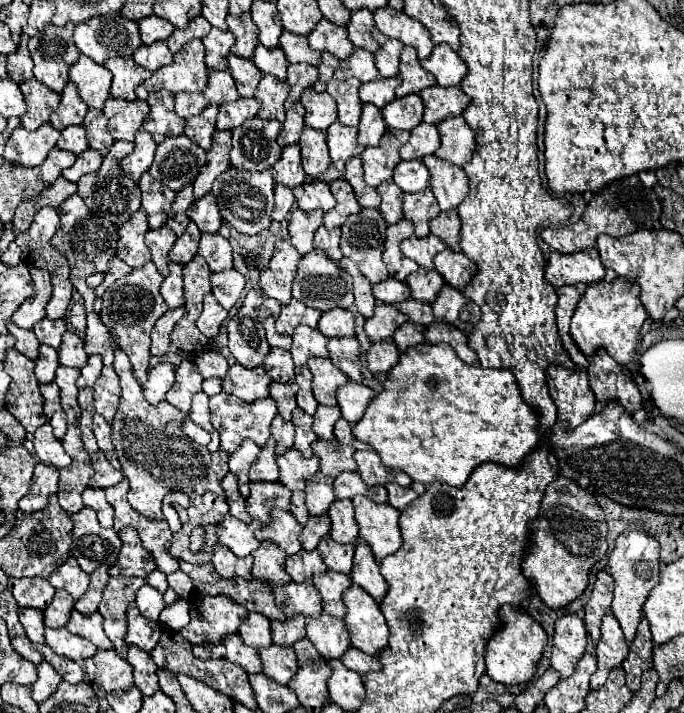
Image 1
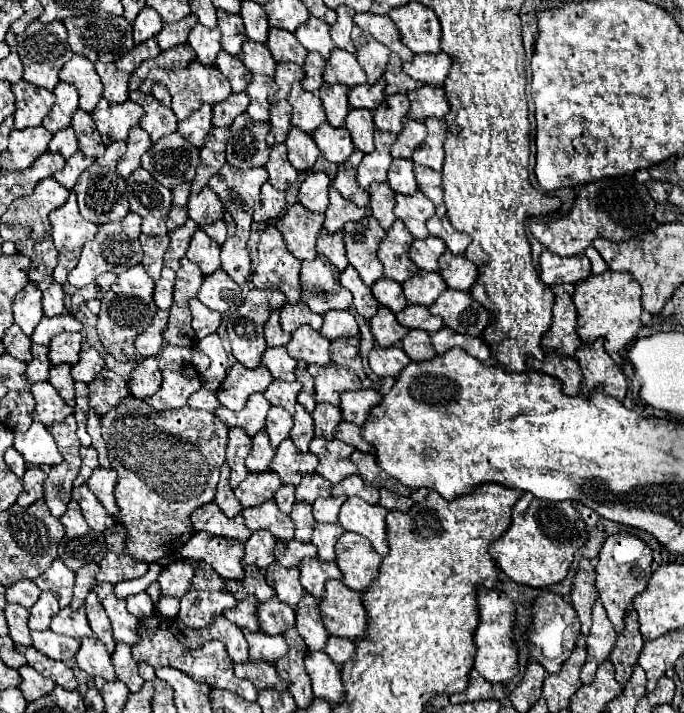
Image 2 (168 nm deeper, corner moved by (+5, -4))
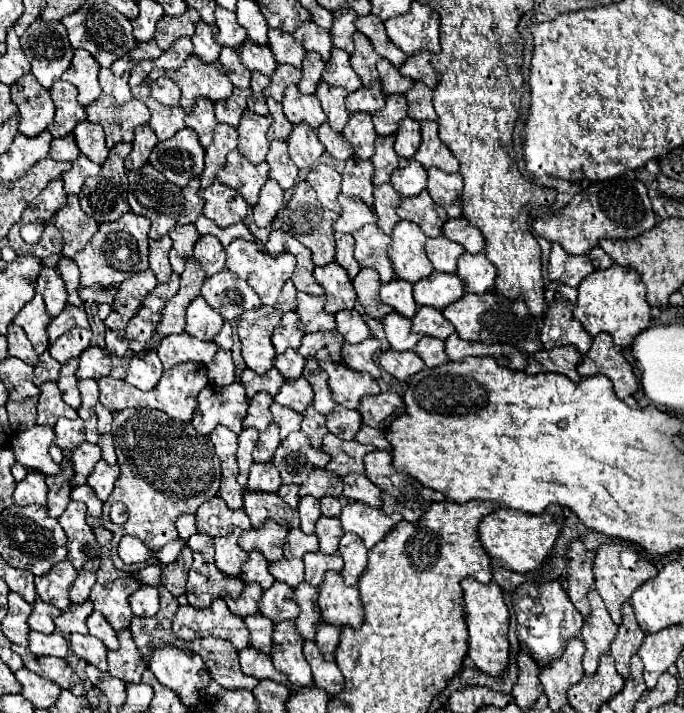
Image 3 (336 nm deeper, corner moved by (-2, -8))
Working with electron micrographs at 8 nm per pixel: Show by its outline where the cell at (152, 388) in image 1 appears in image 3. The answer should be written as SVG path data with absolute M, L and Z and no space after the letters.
M148 348L146 352L132 356L132 362L126 374L126 382L136 386L138 390L150 392L152 388L156 388L162 374L164 374L164 368L160 364L160 358L156 356L154 350Z

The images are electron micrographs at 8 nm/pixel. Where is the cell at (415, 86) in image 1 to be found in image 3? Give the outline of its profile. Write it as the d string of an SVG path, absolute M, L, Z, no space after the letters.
M382 58L378 62L378 72L380 72L380 82L384 86L384 94L386 96L390 96L390 94L404 94L404 92L408 92L414 86L414 80L402 76L398 72L398 68L392 66L390 60Z

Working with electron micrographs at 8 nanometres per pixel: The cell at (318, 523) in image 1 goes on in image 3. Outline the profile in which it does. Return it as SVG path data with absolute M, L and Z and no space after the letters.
M312 496L300 498L298 512L300 512L300 520L302 520L302 532L304 534L314 534L314 524L320 518L320 504L318 504L318 500L312 498Z

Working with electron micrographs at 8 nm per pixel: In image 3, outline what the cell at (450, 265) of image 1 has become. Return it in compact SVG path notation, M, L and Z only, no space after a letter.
M462 254L456 274L464 282L466 292L484 294L494 286L496 268L486 260L484 254Z

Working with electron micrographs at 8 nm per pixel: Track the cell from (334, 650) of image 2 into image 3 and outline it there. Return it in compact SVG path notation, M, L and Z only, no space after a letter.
M322 622L322 624L318 624L316 632L318 632L316 634L316 644L318 644L320 652L322 654L334 654L336 646L340 642L340 630L330 626L330 624L326 624L326 622Z

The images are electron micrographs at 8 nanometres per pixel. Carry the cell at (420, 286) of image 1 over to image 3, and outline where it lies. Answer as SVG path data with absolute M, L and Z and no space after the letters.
M432 272L428 278L414 284L414 300L418 306L446 308L464 296L464 282L456 274Z

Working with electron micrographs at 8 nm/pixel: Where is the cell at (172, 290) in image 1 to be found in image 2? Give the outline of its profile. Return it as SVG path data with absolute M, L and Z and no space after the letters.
M163 268L163 274L155 282L155 292L153 292L153 302L159 310L169 310L173 298L173 286L175 286L175 272Z

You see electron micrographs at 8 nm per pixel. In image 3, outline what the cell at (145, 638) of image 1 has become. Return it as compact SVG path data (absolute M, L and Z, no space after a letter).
M118 578L108 584L94 584L90 600L94 604L94 610L102 612L116 632L122 632L124 628L130 628L130 622L134 618L128 598L140 586L144 584L138 578Z

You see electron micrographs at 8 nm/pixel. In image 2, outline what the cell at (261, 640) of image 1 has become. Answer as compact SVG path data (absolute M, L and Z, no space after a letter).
M247 596L235 608L225 610L223 614L225 614L227 620L231 620L233 624L237 624L239 628L259 630L259 624L257 624L257 618L255 618L255 606L257 606L257 598L255 596Z

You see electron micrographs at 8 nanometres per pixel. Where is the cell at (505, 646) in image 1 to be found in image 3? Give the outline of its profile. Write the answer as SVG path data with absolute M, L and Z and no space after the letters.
M466 578L462 582L464 588L464 608L466 608L466 624L468 624L468 656L474 666L490 676L502 678L506 676L510 664L510 644L508 644L508 622L510 612L504 602L504 594L496 582L482 584L474 578Z

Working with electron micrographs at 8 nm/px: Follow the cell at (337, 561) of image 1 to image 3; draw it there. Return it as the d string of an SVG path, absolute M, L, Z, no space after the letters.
M320 516L318 522L316 522L316 536L320 540L320 552L336 554L338 552L338 542L344 536L340 520L338 518Z

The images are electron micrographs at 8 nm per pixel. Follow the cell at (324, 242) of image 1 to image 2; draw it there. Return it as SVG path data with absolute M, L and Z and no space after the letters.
M325 228L319 232L317 238L317 252L327 256L337 268L339 272L343 272L347 268L347 256L345 256L345 248L343 248L343 232L327 232Z

